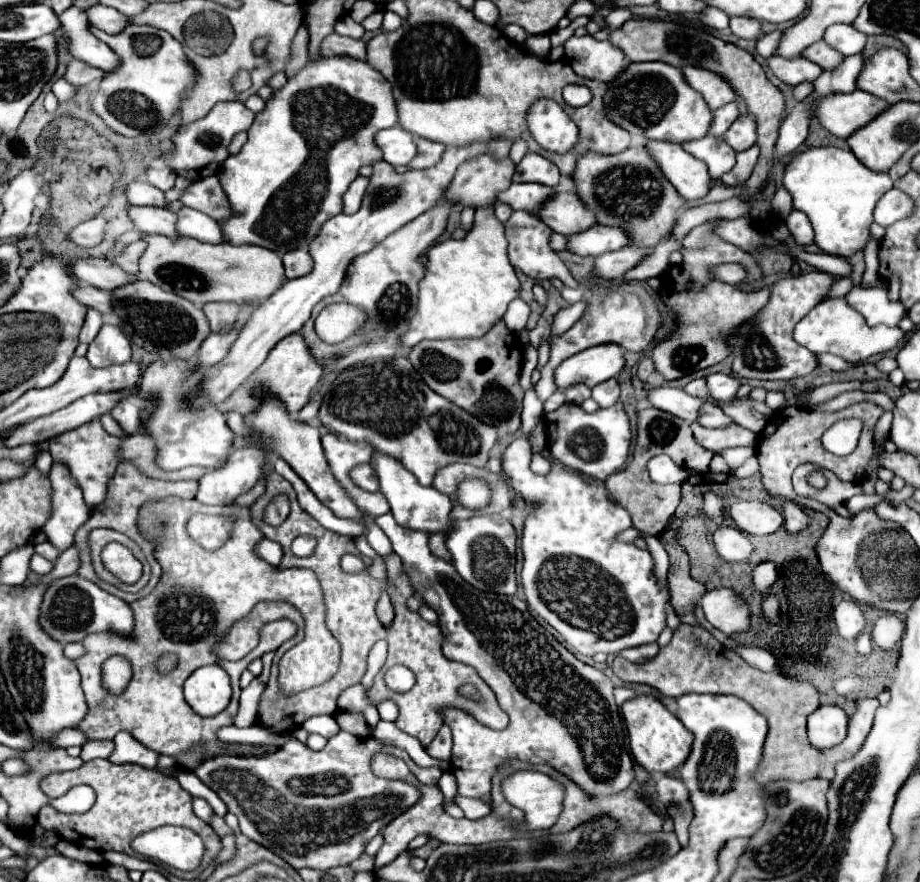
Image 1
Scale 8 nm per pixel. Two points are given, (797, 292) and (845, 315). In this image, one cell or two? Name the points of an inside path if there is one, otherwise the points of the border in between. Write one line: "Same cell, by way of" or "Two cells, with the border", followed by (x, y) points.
Two cells, with the border (817, 356), (808, 351), (806, 347), (802, 347), (794, 341), (794, 327), (818, 303), (822, 303), (822, 301), (829, 298)

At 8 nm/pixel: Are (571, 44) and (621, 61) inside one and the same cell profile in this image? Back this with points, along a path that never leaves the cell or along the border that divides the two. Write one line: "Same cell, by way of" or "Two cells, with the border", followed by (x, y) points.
Same cell, by way of (596, 51)

